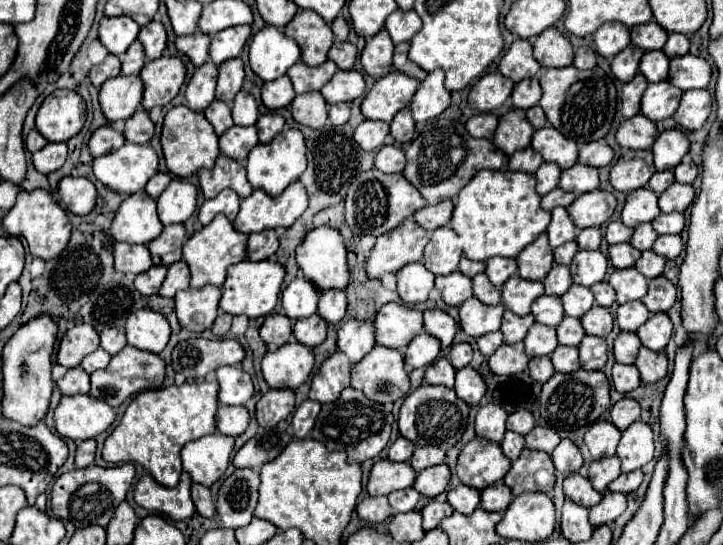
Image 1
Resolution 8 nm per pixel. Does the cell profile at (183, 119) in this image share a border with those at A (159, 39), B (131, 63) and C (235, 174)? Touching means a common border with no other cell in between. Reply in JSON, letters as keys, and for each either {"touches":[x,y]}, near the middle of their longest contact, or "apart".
{"A":"apart","B":"apart","C":{"touches":[208,168]}}

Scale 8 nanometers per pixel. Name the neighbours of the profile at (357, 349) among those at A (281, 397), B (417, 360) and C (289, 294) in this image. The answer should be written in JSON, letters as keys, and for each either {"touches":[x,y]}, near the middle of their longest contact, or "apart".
{"A":"apart","B":"apart","C":"apart"}

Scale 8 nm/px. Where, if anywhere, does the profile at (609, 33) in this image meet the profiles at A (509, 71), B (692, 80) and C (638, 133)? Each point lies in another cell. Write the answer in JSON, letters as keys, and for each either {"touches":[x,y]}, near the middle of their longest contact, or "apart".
{"A":"apart","B":"apart","C":"apart"}

